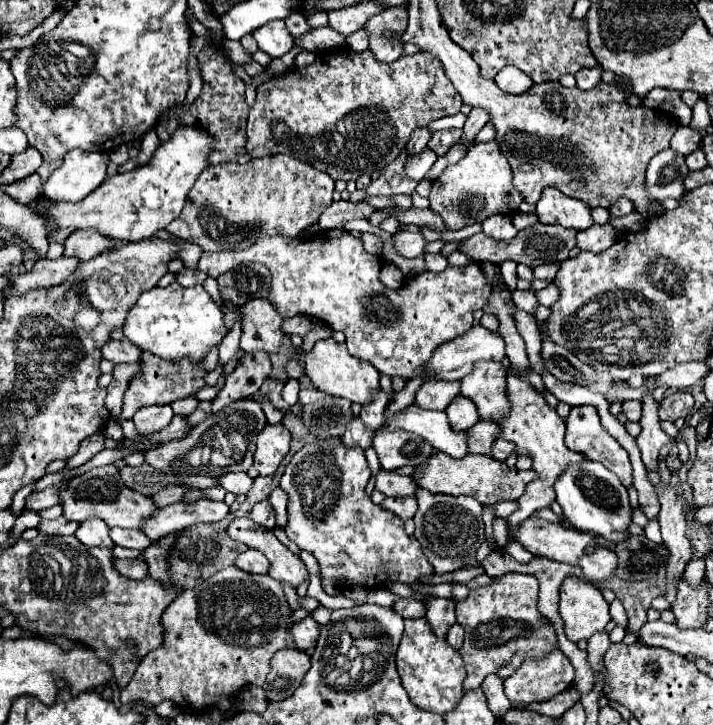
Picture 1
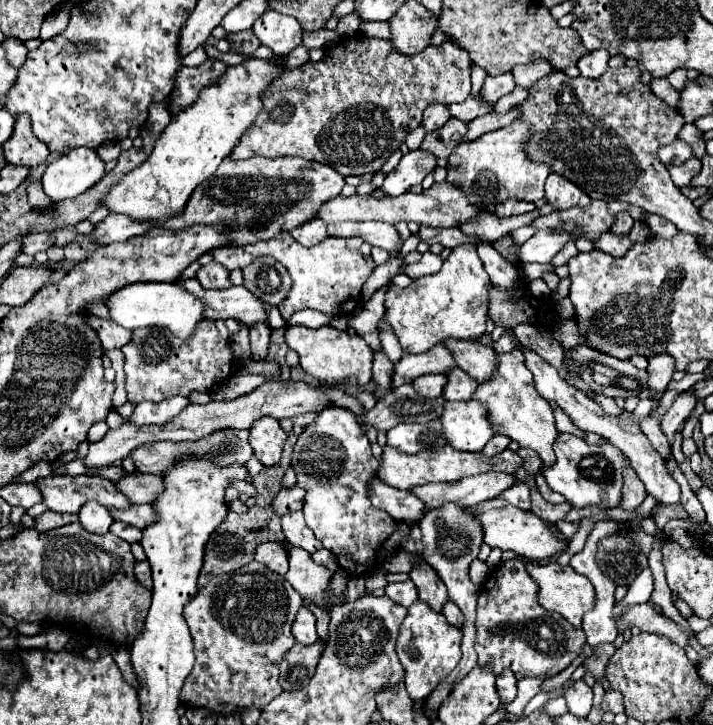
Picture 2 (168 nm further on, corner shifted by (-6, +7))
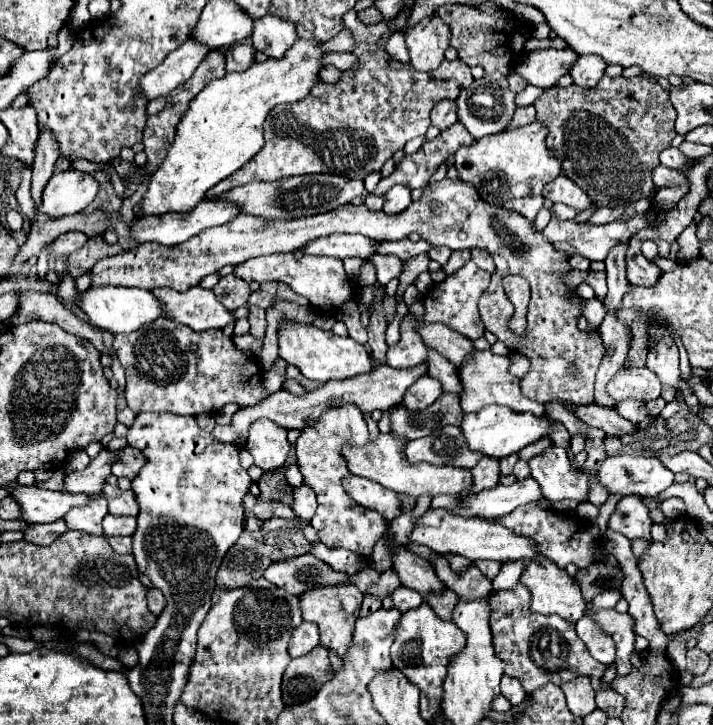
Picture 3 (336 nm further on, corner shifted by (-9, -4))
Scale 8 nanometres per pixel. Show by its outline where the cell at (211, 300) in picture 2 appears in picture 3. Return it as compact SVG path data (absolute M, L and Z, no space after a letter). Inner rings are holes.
M193 286L187 292L175 292L171 288L153 290L159 300L165 304L165 314L179 324L187 324L195 332L225 328L235 322L233 312L229 312L211 290Z

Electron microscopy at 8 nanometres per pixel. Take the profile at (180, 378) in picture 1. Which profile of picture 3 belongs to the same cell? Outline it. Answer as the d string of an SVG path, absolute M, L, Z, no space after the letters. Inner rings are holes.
M159 318L149 326L139 328L139 332L117 334L113 348L117 358L127 374L127 404L137 412L173 412L173 414L191 414L197 416L201 412L215 414L225 404L235 402L239 406L253 406L267 396L261 386L261 370L253 356L235 348L233 340L225 336L221 330L211 332L195 332L183 324L177 324L171 318Z

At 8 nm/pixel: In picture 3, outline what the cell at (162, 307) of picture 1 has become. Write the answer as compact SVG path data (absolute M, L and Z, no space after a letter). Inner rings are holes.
M99 286L79 294L79 306L89 316L89 322L109 330L113 334L129 334L139 330L143 324L151 324L163 316L163 302L149 290L123 288L123 286Z

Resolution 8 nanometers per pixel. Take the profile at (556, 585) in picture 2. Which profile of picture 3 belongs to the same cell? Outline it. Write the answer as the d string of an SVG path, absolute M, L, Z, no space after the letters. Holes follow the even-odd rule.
M541 556L541 562L531 562L525 568L521 580L531 592L531 612L539 612L543 616L557 614L557 616L561 616L563 620L569 620L569 622L577 622L579 618L585 616L587 602L583 600L583 594L579 592L579 584L575 584L575 580L565 570L557 568L547 558Z

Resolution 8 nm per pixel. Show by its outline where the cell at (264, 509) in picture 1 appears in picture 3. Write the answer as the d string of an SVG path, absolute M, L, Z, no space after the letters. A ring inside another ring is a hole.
M301 486L293 490L293 504L291 504L293 512L297 518L301 520L311 520L315 510L317 510L317 500L315 500L315 492L309 486Z

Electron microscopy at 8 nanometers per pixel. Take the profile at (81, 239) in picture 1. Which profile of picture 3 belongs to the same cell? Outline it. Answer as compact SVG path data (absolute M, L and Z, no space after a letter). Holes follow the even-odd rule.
M203 200L201 204L197 204L191 212L187 214L177 214L177 212L169 212L167 216L143 216L143 218L135 218L135 222L129 226L129 238L137 244L143 242L157 242L157 244L165 244L165 246L175 246L181 244L185 240L189 240L191 236L213 228L213 226L221 226L225 222L229 222L233 216L237 216L239 210L235 204L225 202L225 200Z

